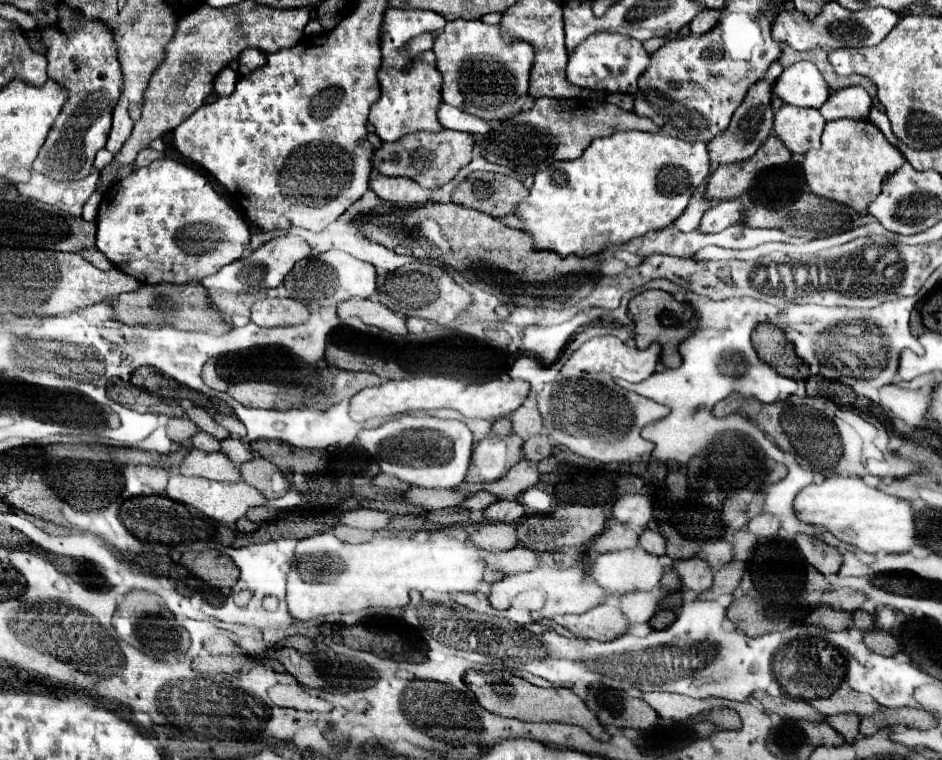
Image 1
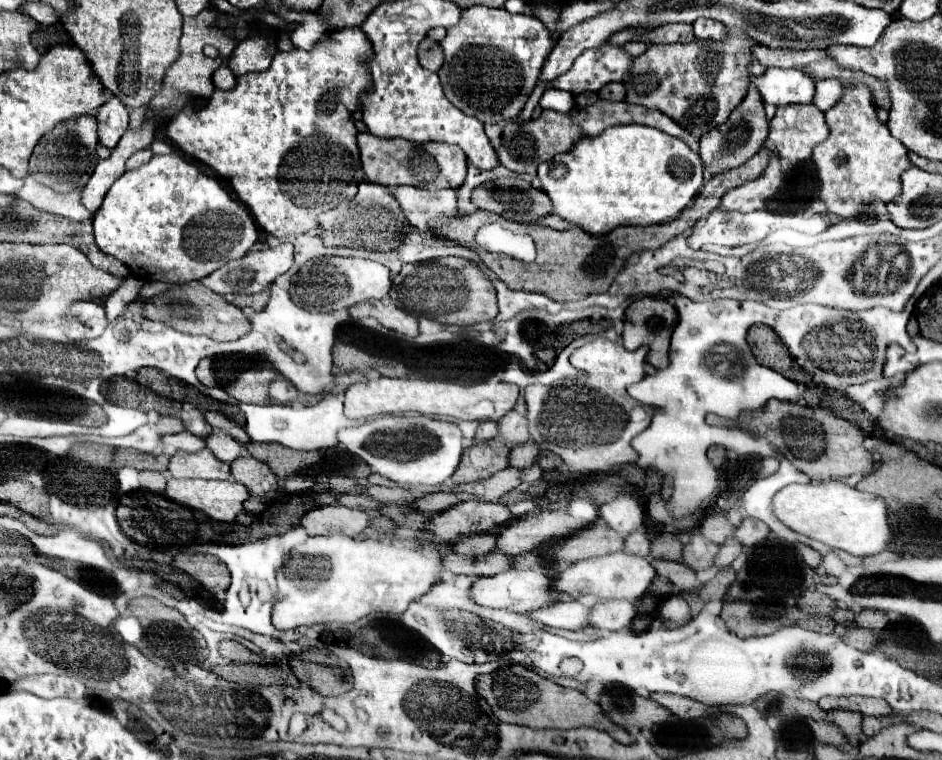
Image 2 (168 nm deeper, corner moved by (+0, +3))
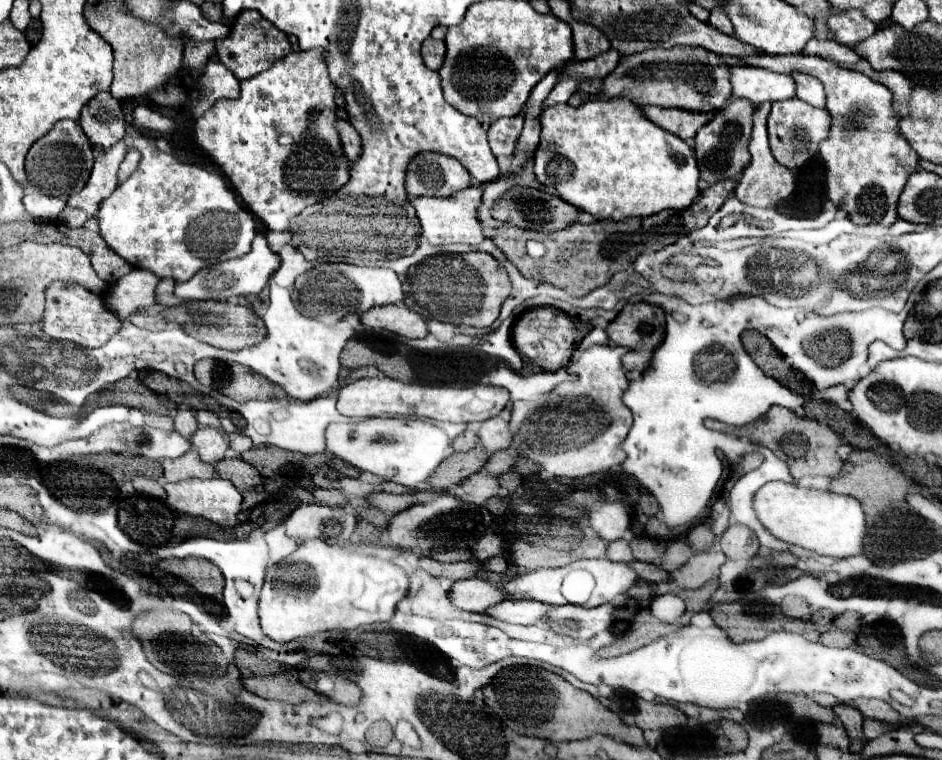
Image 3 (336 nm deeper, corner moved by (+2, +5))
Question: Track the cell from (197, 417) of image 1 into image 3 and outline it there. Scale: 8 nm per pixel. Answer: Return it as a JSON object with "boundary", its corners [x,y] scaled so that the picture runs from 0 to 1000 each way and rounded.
{"boundary":[[[188,539],[184,553],[186,553],[186,566],[196,576],[203,576],[205,568],[211,563],[205,539]]]}

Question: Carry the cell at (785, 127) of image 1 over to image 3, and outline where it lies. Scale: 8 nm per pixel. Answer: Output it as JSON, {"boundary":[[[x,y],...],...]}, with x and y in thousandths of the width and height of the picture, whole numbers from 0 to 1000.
{"boundary":[[[846,129],[821,134],[814,166],[816,166],[818,200],[823,211],[838,224],[850,221],[857,211],[861,211],[867,203],[869,187],[880,179],[880,163],[882,163],[882,153],[878,142],[863,142],[861,137],[855,137],[852,132]]]}

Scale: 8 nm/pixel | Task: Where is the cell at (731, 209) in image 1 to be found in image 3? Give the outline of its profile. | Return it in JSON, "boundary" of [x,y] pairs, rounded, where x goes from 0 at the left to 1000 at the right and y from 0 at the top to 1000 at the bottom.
{"boundary":[[[806,137],[801,139],[801,153],[799,153],[799,179],[795,187],[795,203],[797,203],[797,216],[789,224],[787,237],[780,247],[780,258],[795,268],[795,271],[823,271],[827,263],[833,263],[840,258],[840,253],[844,250],[844,232],[840,224],[835,224],[833,218],[829,218],[818,197],[816,197],[816,184],[814,184],[814,153],[816,153],[818,137]]]}

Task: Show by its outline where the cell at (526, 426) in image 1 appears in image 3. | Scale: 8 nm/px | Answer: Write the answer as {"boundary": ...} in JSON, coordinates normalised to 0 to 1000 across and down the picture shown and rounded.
{"boundary":[[[532,547],[519,550],[511,558],[508,568],[506,568],[506,584],[515,592],[515,595],[528,595],[534,589],[540,589],[542,584],[542,568],[540,568],[540,558],[538,553],[534,553]]]}

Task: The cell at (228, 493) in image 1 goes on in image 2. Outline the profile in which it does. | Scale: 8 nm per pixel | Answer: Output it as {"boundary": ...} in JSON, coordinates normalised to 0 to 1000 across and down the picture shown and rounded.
{"boundary":[[[186,632],[177,634],[175,650],[199,666],[218,674],[226,684],[247,687],[254,674],[258,674],[258,661],[266,653],[262,642],[254,634],[237,632]]]}

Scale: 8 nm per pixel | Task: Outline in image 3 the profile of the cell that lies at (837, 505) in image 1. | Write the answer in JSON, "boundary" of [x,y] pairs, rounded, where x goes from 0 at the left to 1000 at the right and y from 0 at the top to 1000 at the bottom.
{"boundary":[[[814,634],[804,645],[799,655],[799,671],[821,705],[859,726],[884,734],[897,734],[916,726],[918,674],[903,653],[884,650],[880,645],[848,642],[846,637],[835,634]]]}

